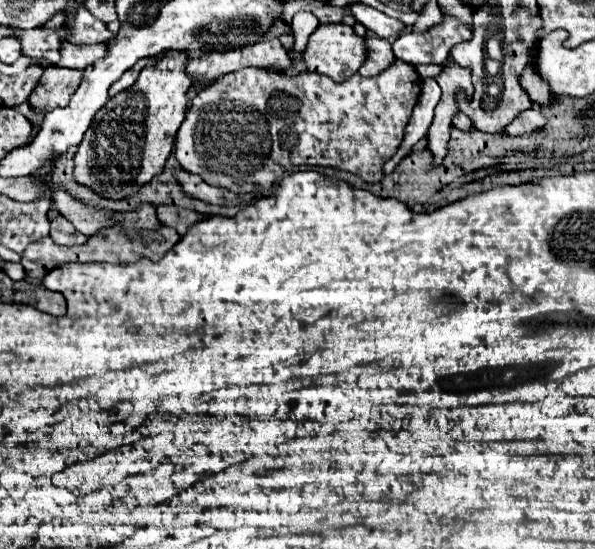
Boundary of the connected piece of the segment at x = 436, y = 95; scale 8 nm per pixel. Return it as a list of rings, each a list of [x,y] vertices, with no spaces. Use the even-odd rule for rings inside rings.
[[[424,79],[422,81],[422,95],[414,107],[414,113],[406,125],[406,133],[404,133],[404,141],[398,149],[398,153],[394,155],[394,159],[390,159],[386,165],[384,165],[384,171],[386,173],[392,173],[394,167],[412,151],[412,147],[428,133],[428,127],[434,119],[434,109],[440,101],[440,87],[434,79]]]

